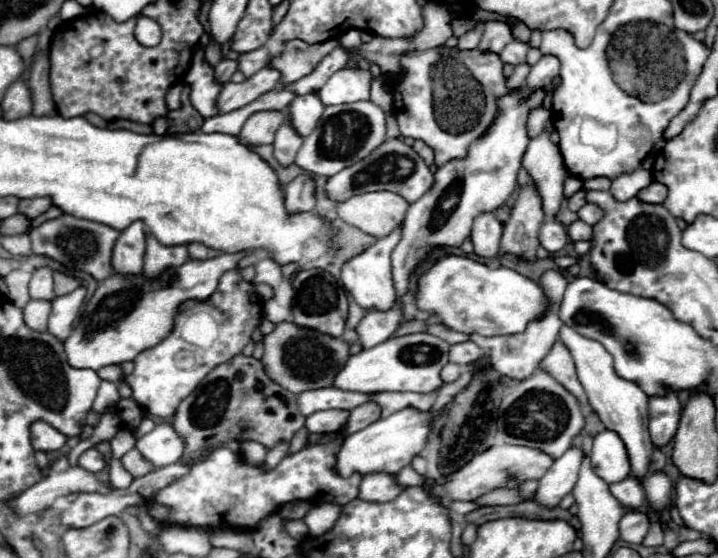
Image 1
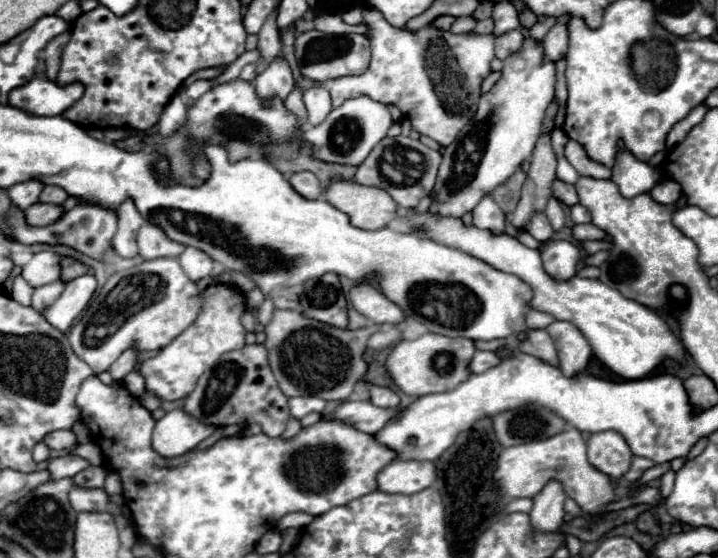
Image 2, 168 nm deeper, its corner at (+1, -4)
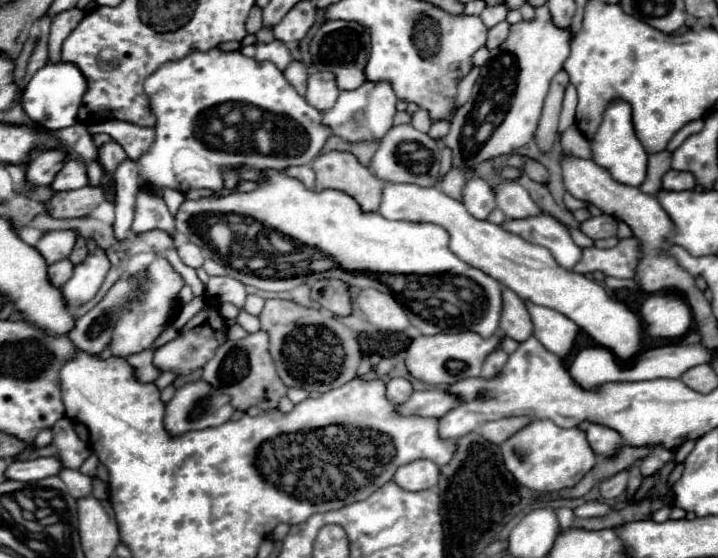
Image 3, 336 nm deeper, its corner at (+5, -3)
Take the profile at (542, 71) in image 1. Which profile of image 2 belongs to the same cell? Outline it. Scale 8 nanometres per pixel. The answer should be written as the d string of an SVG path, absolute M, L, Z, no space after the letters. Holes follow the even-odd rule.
M559 17L559 23L543 39L545 61L549 63L557 63L567 53L567 27L565 27L567 19L569 17Z

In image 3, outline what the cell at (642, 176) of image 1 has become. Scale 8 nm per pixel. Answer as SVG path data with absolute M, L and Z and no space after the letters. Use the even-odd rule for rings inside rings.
M613 100L603 112L603 120L595 132L595 136L589 140L591 144L591 156L593 162L607 168L611 176L627 186L641 186L647 172L647 152L641 146L639 138L635 136L633 120L631 120L631 106L625 100Z

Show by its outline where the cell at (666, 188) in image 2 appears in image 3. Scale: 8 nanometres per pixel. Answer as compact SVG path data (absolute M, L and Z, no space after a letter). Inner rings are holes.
M669 170L663 176L663 188L667 190L693 190L697 186L693 174L689 172L679 172L679 170Z

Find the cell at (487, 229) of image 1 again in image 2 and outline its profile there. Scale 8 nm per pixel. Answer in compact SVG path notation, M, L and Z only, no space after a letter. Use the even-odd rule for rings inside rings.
M485 197L475 209L473 209L473 225L493 231L495 235L505 233L505 215L503 211L497 207L497 203L491 197Z

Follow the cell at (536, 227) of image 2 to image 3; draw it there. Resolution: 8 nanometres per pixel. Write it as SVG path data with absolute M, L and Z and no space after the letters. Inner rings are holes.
M501 180L497 184L495 202L497 208L503 210L509 218L527 218L539 214L539 206L531 200L529 192L513 180Z

